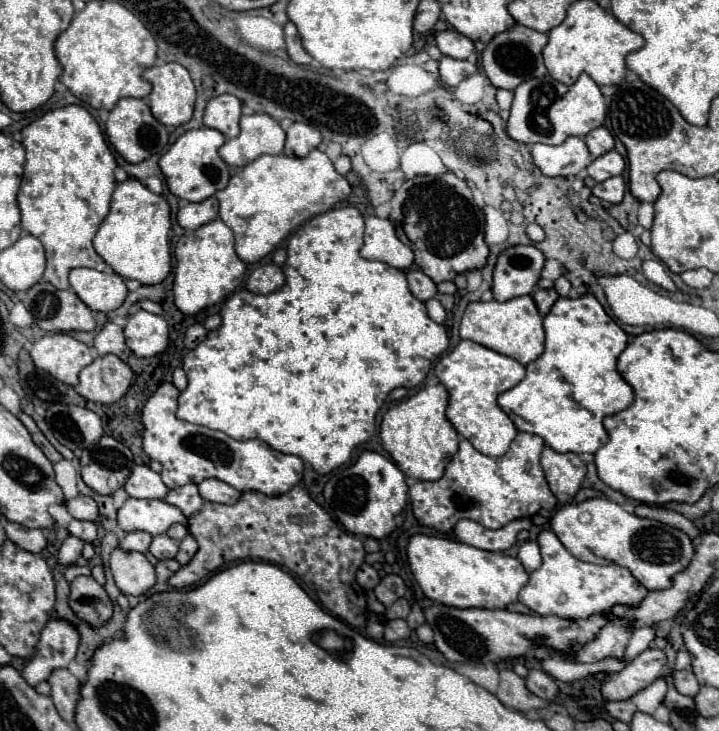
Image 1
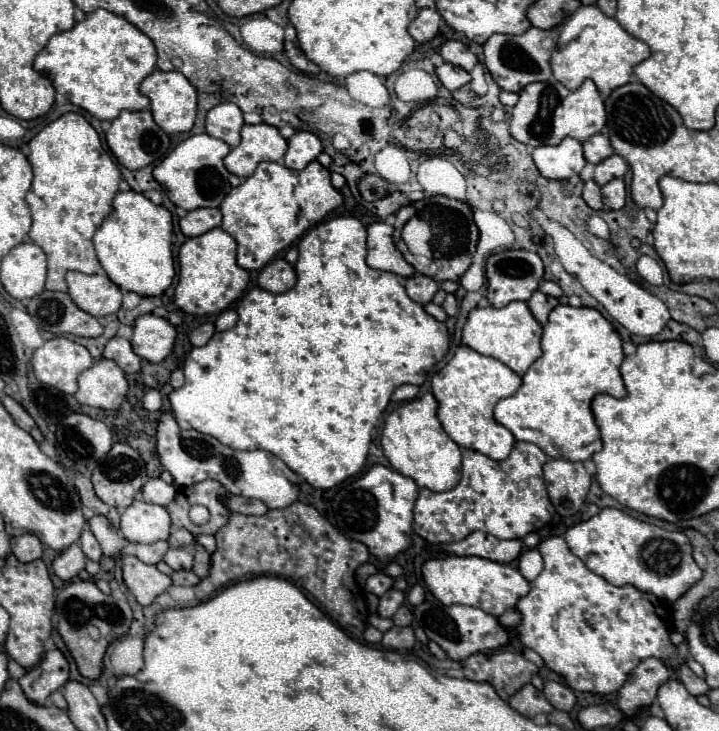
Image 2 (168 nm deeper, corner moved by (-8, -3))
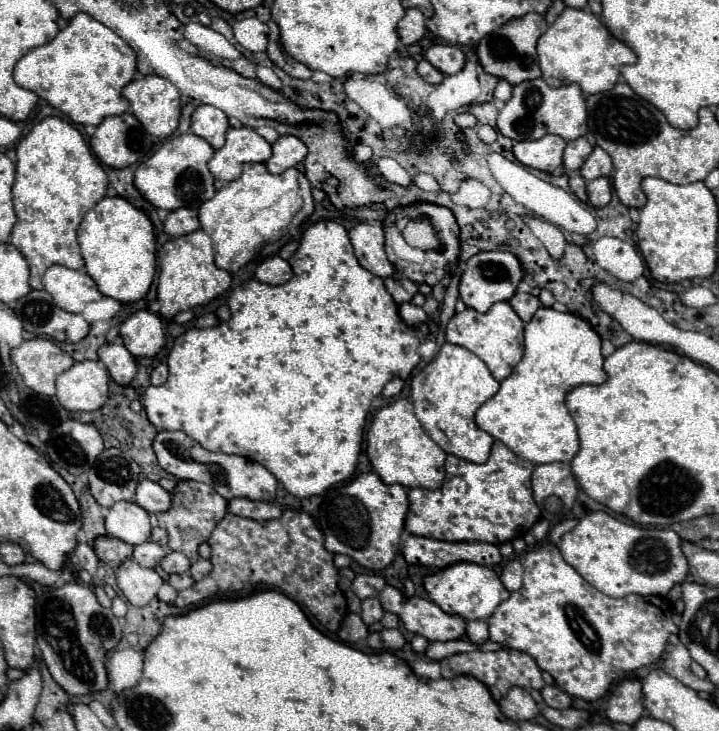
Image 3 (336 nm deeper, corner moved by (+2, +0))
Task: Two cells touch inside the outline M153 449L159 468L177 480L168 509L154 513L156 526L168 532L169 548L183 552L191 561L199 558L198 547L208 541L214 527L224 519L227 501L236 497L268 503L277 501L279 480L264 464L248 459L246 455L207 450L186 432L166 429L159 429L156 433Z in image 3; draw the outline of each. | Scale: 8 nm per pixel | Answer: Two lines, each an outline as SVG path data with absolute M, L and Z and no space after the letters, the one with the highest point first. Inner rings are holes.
M159 429L159 432L156 433L156 437L153 438L153 449L159 468L162 468L169 477L173 477L175 480L196 480L210 484L226 501L236 497L268 503L277 501L279 480L264 464L248 459L246 455L207 450L186 432L166 429Z
M177 480L171 492L168 509L154 513L156 526L165 528L169 535L169 548L180 551L191 561L199 558L198 547L208 541L214 527L227 514L227 501L210 484L196 480Z

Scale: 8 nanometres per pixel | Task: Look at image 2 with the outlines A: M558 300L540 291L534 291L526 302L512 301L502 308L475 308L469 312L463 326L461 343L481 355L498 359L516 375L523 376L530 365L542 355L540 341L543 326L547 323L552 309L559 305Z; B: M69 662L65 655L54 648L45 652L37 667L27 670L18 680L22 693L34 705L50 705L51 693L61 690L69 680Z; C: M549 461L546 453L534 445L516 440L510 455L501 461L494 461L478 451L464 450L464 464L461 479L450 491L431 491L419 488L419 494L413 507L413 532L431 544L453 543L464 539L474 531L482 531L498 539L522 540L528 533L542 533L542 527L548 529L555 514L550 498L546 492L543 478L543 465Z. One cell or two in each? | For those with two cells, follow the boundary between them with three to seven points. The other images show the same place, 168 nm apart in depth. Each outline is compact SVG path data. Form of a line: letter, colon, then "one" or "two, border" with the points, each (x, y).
A: two, border (526, 302), (531, 314), (542, 326)
B: one
C: one

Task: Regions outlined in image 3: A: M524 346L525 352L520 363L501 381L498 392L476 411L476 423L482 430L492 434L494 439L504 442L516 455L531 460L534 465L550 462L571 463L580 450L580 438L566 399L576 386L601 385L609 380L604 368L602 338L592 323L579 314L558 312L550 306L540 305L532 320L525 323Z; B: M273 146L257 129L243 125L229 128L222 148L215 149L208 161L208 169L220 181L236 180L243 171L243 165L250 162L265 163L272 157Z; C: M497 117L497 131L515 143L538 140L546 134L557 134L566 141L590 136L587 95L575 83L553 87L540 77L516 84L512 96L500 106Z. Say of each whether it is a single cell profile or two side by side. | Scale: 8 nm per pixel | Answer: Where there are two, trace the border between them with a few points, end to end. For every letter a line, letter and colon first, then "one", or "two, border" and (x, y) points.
A: one
B: one
C: one

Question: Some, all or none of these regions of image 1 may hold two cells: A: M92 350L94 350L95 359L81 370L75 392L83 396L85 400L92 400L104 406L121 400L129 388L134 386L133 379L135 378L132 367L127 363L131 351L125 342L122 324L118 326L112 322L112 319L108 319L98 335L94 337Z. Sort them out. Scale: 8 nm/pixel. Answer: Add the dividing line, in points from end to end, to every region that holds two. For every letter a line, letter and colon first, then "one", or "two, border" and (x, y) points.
A: two, border (95, 356), (114, 353), (126, 361)

